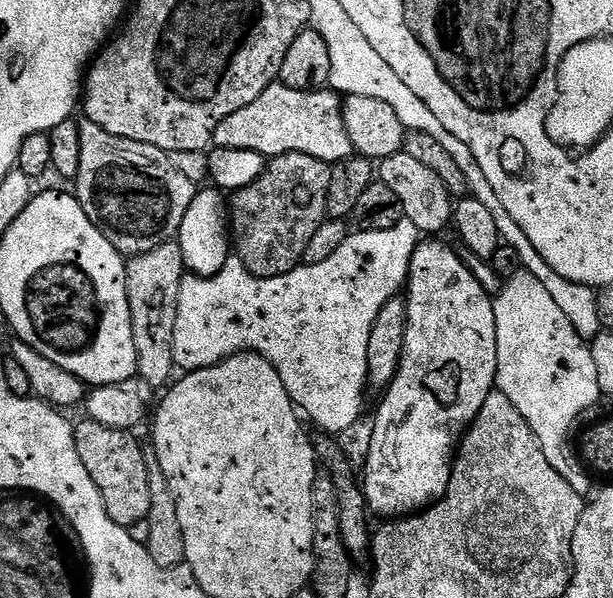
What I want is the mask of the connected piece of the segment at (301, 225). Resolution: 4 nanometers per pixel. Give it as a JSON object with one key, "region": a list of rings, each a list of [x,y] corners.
{"region":[[[289,152],[273,157],[267,163],[262,176],[252,186],[244,186],[229,197],[229,231],[232,233],[232,248],[253,276],[276,278],[288,274],[302,264],[304,250],[312,242],[316,230],[327,220],[326,199],[332,182],[332,167],[312,154]]]}

